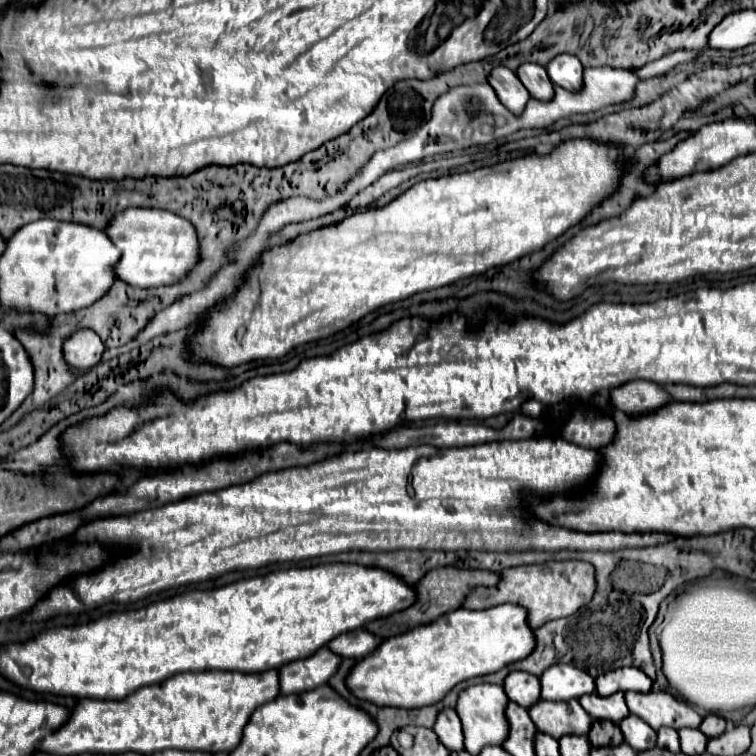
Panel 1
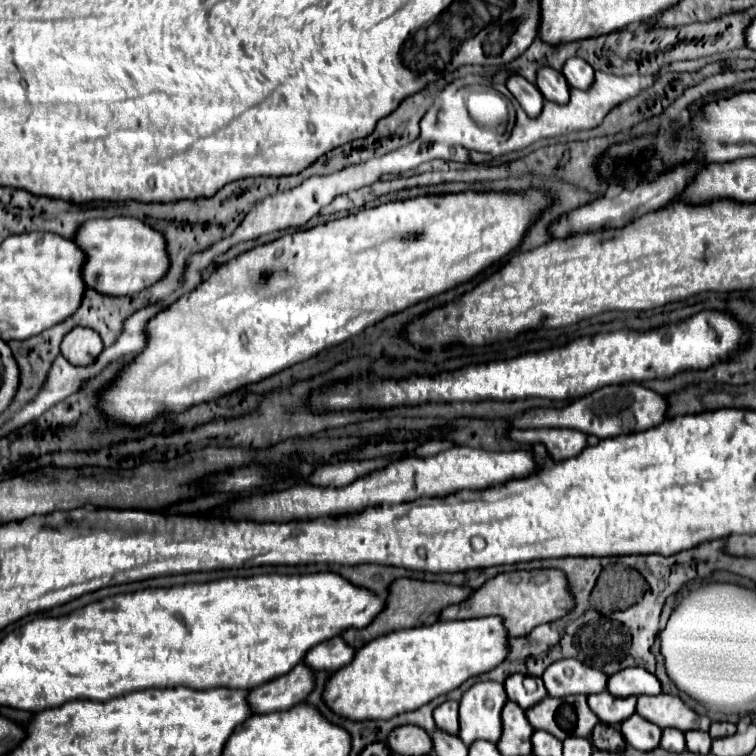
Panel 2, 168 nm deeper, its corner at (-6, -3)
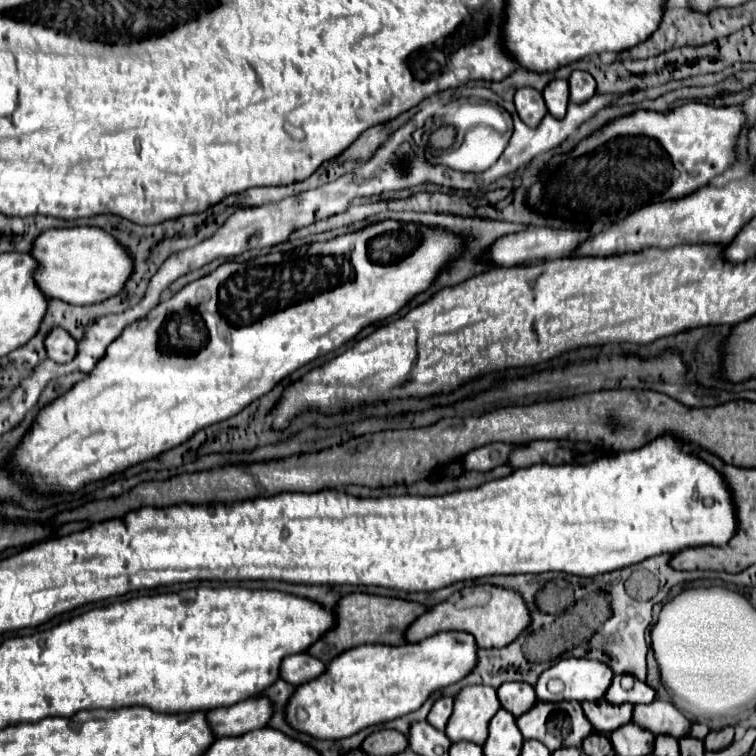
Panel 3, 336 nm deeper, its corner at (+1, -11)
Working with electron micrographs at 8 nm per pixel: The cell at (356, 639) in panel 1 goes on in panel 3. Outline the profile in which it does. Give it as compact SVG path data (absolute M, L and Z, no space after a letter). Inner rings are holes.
M303 652L303 654L293 654L281 662L279 678L297 686L297 684L317 678L323 670L325 670L325 664L321 660Z

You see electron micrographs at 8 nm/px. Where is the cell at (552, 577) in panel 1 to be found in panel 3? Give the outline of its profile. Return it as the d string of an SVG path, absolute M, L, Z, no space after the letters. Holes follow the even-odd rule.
M483 584L463 588L453 596L449 596L445 602L429 608L409 626L409 632L405 632L405 640L419 642L443 630L459 630L473 634L479 648L503 648L511 644L527 626L529 626L529 610L517 592Z

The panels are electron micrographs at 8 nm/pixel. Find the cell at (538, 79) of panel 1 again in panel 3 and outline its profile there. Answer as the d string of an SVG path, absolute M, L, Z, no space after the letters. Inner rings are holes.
M551 80L543 90L543 98L547 102L549 112L555 118L563 118L569 104L569 84L567 80Z

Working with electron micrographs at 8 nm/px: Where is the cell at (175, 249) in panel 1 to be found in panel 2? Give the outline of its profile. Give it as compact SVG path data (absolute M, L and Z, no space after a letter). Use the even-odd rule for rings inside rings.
M130 216L88 220L80 226L80 232L74 236L74 240L86 252L84 282L88 288L94 288L98 292L112 296L136 294L160 282L164 278L164 272L168 272L170 260L164 236L160 236L156 228L150 228L142 220Z

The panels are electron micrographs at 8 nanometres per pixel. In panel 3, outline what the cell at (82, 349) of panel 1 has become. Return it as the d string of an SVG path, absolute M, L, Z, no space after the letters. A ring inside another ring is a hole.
M51 328L49 336L45 338L45 350L47 350L47 356L59 364L71 362L77 352L77 342L67 330Z

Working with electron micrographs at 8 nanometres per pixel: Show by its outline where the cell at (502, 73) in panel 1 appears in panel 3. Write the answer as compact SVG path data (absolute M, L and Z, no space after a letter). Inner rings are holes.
M519 88L515 92L515 106L517 106L519 118L527 126L537 126L547 114L545 100L543 100L541 92L535 88Z

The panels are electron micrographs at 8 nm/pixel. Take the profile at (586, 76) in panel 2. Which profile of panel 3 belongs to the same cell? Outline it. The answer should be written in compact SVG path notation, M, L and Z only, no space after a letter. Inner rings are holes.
M575 70L569 78L569 88L571 88L571 102L581 104L595 94L595 80L587 72Z

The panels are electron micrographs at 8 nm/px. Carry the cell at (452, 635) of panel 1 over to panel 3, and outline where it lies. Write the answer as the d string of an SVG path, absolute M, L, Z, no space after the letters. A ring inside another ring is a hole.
M439 632L417 644L357 646L331 660L321 676L295 688L285 706L285 720L293 730L311 738L341 740L367 726L415 712L433 690L465 678L475 662L477 644L467 632Z

